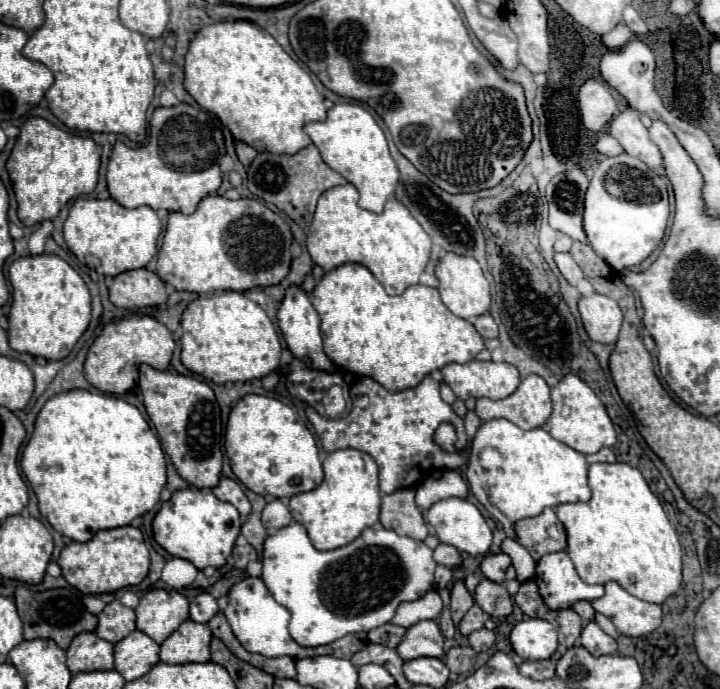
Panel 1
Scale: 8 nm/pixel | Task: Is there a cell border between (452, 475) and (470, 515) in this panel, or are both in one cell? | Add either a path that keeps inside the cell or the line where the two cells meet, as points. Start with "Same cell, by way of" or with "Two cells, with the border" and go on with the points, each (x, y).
Two cells, with the border (424, 512), (428, 511), (430, 509), (430, 506), (436, 504), (438, 500), (443, 500), (444, 498), (470, 498)

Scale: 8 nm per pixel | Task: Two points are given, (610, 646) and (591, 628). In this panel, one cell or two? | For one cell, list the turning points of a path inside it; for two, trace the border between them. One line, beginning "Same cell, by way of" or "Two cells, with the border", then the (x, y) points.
Same cell, by way of (601, 639)

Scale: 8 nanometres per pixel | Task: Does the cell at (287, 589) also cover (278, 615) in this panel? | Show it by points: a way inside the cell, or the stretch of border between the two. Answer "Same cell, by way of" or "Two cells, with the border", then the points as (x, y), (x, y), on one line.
Two cells, with the border (261, 578), (265, 582), (270, 594), (274, 597), (274, 600), (291, 612), (289, 623), (290, 636), (302, 646), (316, 647), (324, 645)

